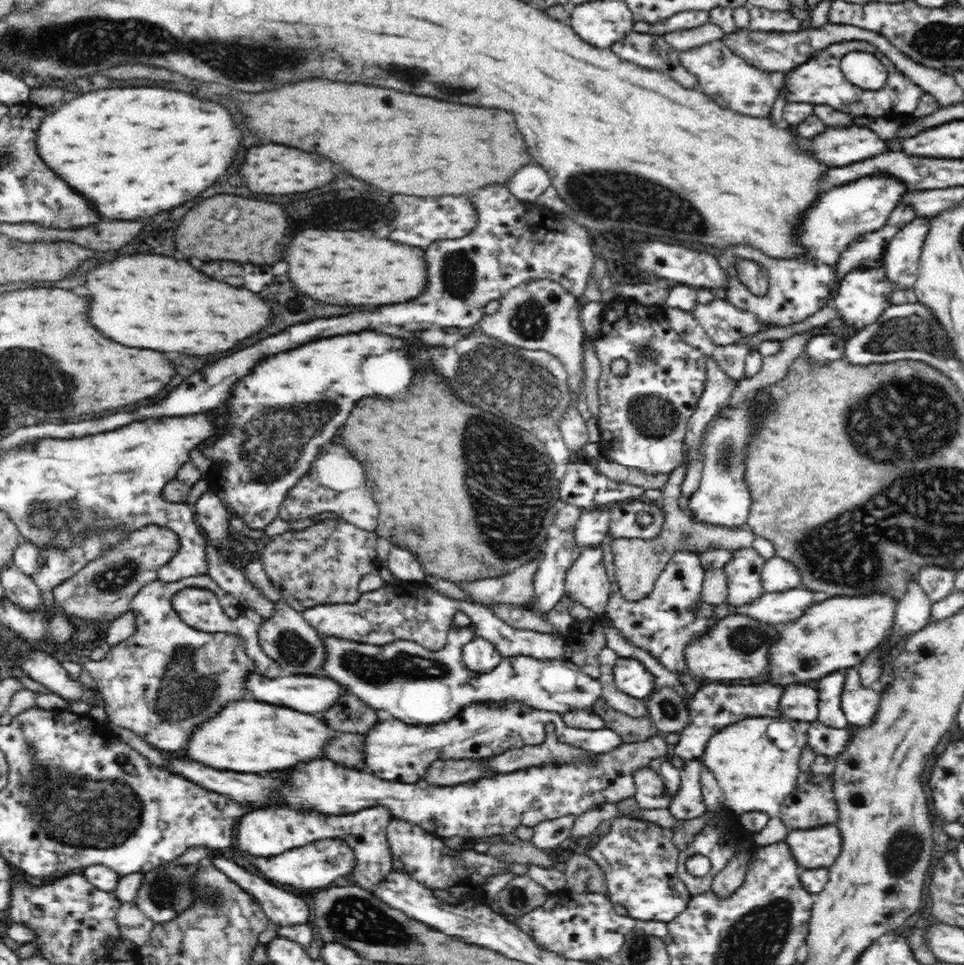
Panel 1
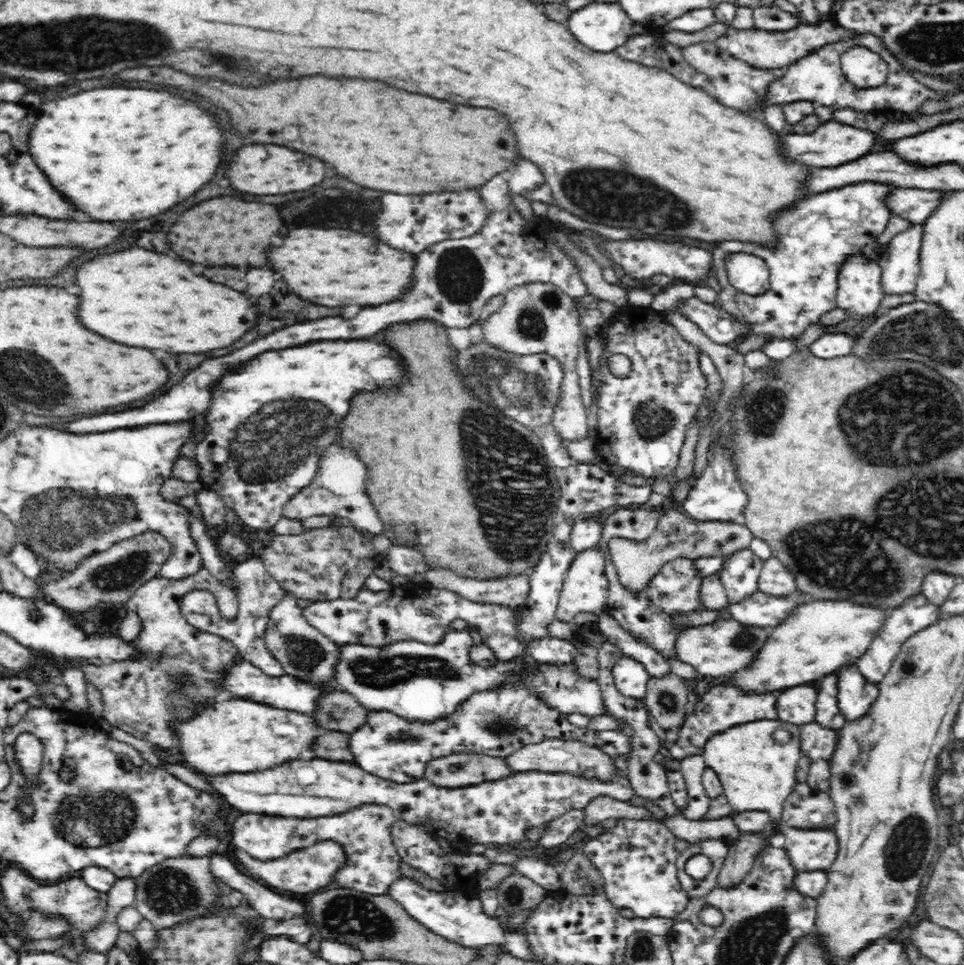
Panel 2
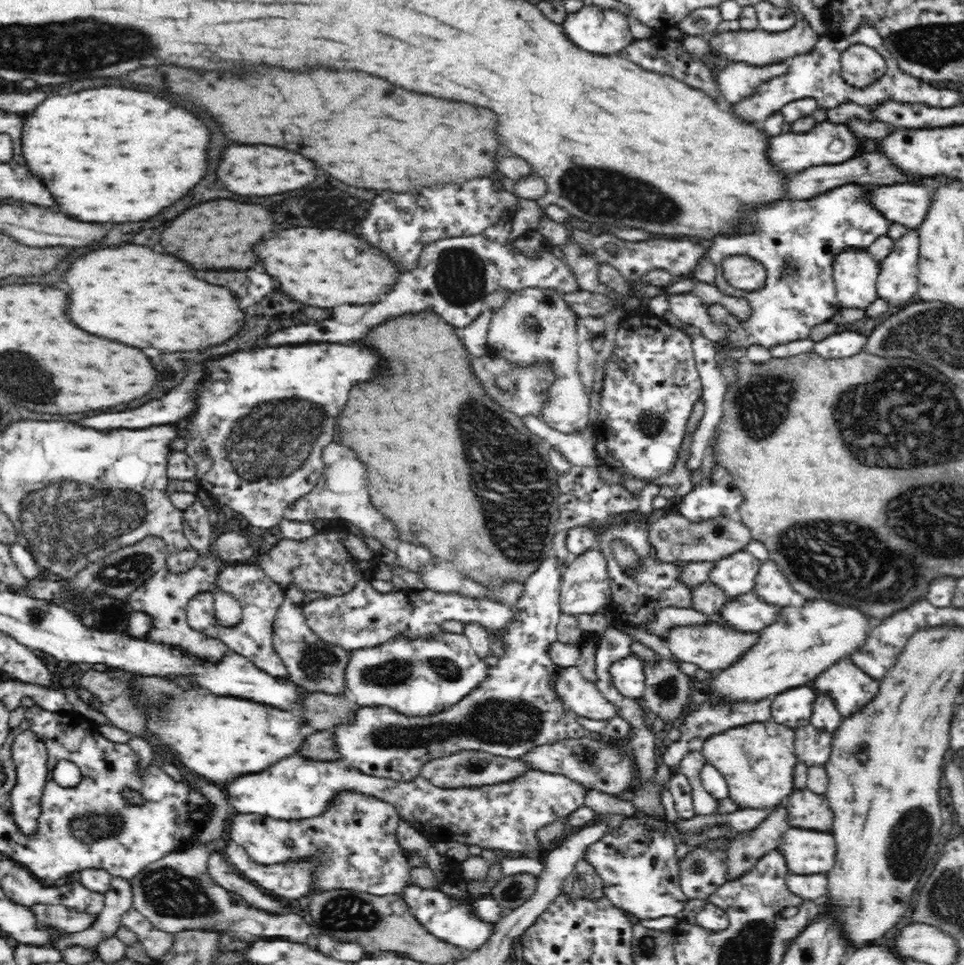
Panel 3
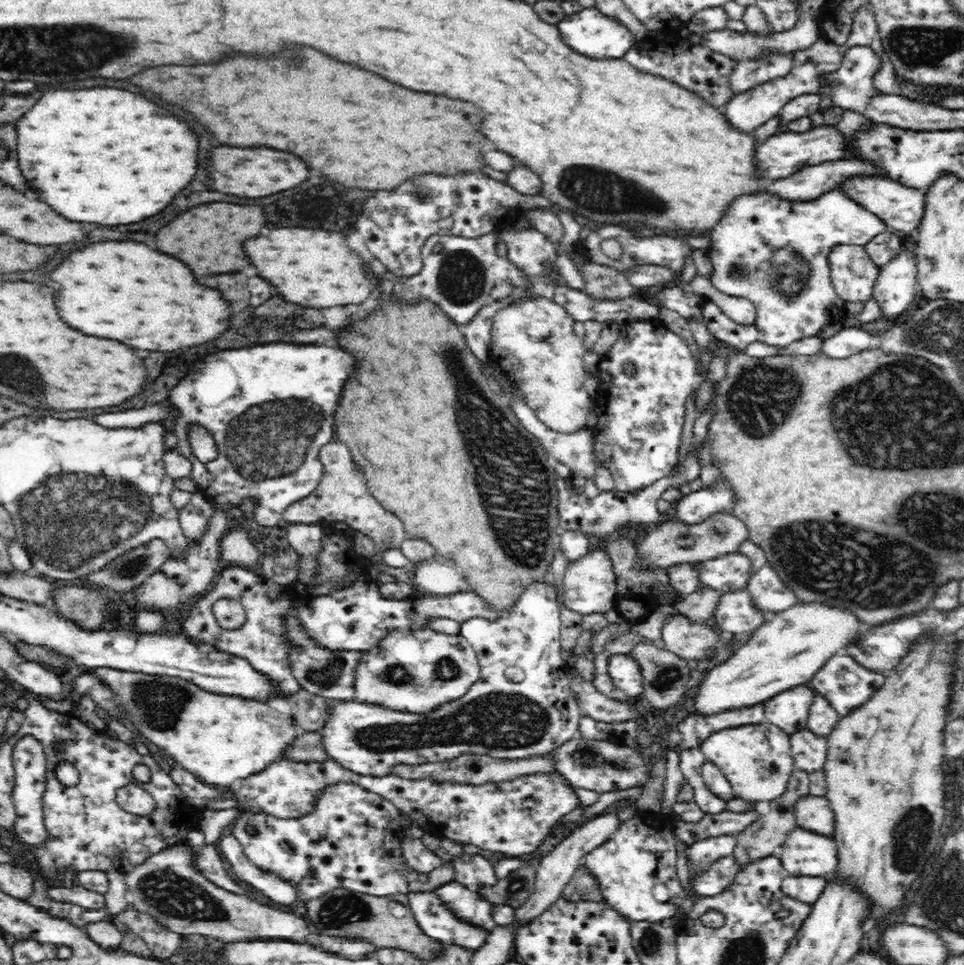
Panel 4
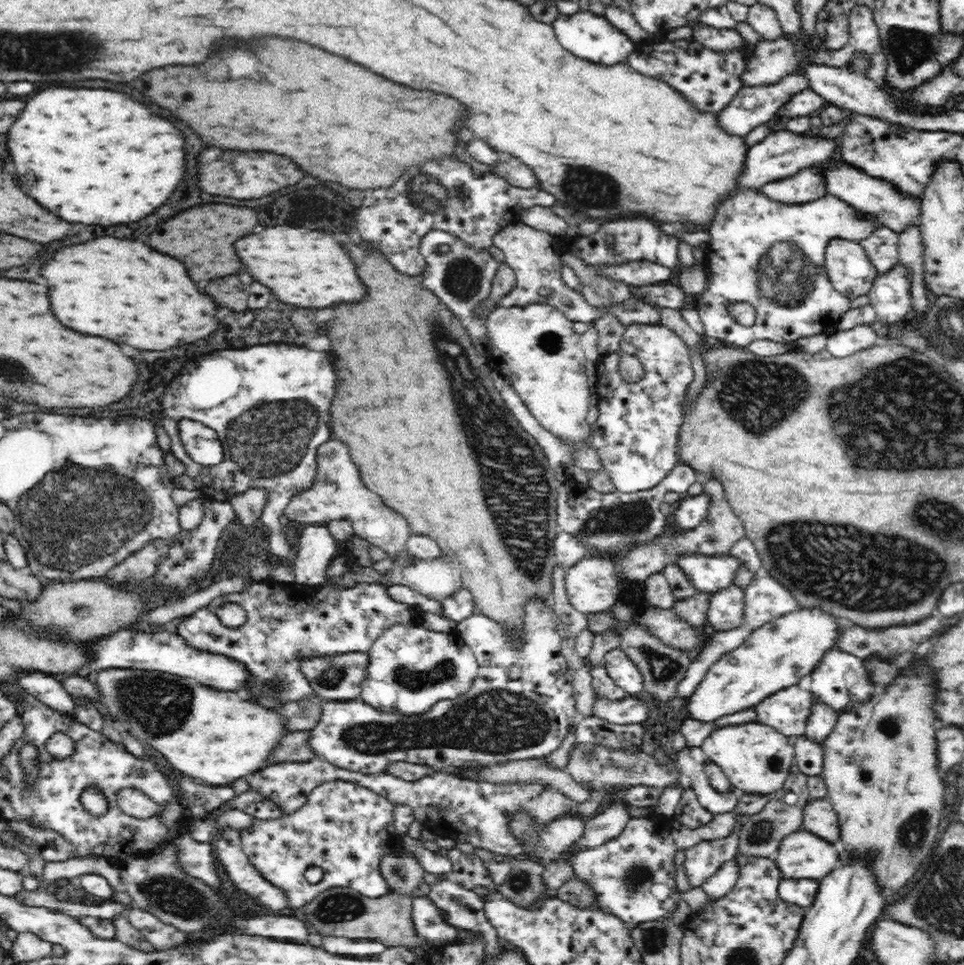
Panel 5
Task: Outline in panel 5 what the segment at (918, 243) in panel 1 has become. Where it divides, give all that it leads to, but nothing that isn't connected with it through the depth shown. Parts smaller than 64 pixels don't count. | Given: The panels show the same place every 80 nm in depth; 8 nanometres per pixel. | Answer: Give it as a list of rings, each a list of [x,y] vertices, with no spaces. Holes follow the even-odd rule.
[[[899,264],[888,273],[875,278],[872,288],[866,295],[878,319],[884,320],[888,325],[904,321],[904,316],[912,308],[909,286],[909,274]]]

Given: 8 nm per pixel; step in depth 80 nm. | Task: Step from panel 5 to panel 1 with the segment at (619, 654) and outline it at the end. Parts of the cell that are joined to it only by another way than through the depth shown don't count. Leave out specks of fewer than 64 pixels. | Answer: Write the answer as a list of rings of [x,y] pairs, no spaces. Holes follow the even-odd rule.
[[[618,658],[613,676],[616,689],[624,695],[646,700],[654,690],[654,676],[634,658]]]

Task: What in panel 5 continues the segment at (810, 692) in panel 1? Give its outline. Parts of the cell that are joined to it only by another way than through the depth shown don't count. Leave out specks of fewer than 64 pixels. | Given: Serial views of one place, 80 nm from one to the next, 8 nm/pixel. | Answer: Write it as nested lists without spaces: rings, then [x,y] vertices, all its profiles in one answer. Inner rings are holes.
[[[797,685],[790,686],[778,690],[778,694],[764,698],[762,702],[758,701],[753,706],[754,713],[759,724],[770,726],[778,733],[793,739],[805,734],[813,697],[812,693],[801,690]]]

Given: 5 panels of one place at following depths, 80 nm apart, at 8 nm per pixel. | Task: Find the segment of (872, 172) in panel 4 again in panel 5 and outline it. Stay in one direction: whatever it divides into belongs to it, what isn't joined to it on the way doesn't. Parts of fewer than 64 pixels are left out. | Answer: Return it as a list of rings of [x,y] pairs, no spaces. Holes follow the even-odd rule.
[[[806,168],[791,178],[770,182],[759,189],[760,194],[782,204],[805,204],[827,196],[818,168]]]

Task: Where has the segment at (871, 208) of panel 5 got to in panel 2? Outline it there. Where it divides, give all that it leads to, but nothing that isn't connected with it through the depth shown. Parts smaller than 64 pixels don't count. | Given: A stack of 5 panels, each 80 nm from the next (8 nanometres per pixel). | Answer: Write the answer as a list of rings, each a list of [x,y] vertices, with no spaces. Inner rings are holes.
[[[892,187],[884,198],[884,207],[891,216],[903,218],[911,225],[921,225],[940,204],[940,198],[940,190]]]

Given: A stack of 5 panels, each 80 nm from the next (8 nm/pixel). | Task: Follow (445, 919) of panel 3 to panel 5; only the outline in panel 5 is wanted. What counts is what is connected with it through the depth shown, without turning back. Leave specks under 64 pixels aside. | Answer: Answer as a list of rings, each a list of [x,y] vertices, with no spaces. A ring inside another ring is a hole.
[[[426,896],[412,899],[411,919],[414,925],[414,935],[428,946],[446,946],[453,943],[460,936],[467,934],[464,930],[448,926],[443,921],[443,916],[437,912]]]

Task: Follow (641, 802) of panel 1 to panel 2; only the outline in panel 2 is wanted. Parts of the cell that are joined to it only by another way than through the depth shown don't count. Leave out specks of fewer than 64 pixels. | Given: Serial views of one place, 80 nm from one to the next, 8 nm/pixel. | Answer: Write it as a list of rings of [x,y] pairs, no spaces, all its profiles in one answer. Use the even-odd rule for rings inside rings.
[[[603,637],[602,647],[598,651],[597,657],[599,668],[596,680],[598,687],[600,687],[604,703],[606,703],[608,708],[609,715],[616,716],[618,720],[626,724],[626,730],[623,731],[623,734],[631,740],[631,751],[627,760],[627,776],[636,796],[643,798],[645,801],[649,800],[662,808],[666,812],[666,816],[676,816],[680,812],[672,799],[666,770],[660,763],[656,763],[656,760],[654,760],[654,756],[663,747],[660,745],[660,739],[658,739],[654,730],[650,729],[648,710],[642,700],[623,696],[616,689],[612,669],[619,662],[619,659],[623,657],[624,652],[622,652],[622,648],[618,644],[614,644],[612,640]]]

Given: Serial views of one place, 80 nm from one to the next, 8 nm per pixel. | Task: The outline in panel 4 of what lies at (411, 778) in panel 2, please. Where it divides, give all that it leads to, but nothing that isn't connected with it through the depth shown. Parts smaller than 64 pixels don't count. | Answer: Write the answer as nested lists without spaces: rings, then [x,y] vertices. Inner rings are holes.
[[[550,579],[547,582],[538,582],[530,584],[516,602],[510,615],[502,616],[498,619],[488,619],[488,617],[474,617],[466,619],[460,625],[460,634],[467,640],[467,644],[475,651],[476,657],[480,664],[480,676],[475,684],[470,686],[470,690],[456,700],[440,704],[438,708],[427,714],[409,714],[394,710],[384,709],[380,706],[374,706],[357,700],[329,702],[328,714],[326,714],[326,724],[318,731],[321,739],[321,748],[328,759],[337,762],[340,766],[351,770],[352,772],[363,775],[385,775],[391,773],[391,768],[397,764],[421,765],[426,763],[448,762],[462,756],[462,754],[476,754],[486,756],[495,760],[524,760],[534,756],[544,756],[550,754],[552,750],[557,750],[564,742],[576,738],[578,735],[579,719],[582,717],[578,702],[576,702],[575,693],[573,692],[573,675],[571,668],[563,658],[561,645],[561,616],[563,613],[562,603],[559,599],[558,591]]]

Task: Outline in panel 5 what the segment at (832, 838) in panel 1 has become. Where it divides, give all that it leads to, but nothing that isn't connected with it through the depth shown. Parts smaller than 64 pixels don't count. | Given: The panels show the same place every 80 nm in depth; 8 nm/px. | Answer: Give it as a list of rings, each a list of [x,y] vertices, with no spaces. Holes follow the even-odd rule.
[[[801,829],[785,836],[774,859],[787,881],[818,881],[839,865],[841,850],[810,831]]]

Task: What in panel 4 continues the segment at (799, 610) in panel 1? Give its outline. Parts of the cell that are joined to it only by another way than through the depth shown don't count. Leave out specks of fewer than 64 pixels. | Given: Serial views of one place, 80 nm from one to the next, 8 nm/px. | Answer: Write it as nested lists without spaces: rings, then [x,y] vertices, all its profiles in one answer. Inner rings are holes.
[[[740,588],[722,593],[713,610],[710,623],[726,635],[734,633],[746,635],[754,632],[767,618],[753,608],[749,594]]]

